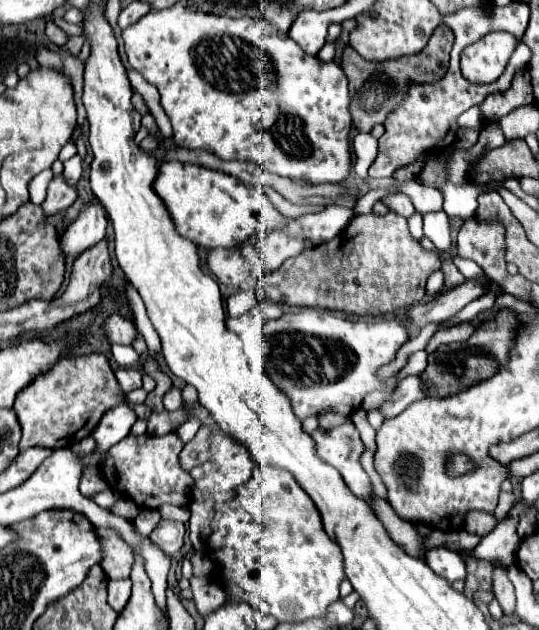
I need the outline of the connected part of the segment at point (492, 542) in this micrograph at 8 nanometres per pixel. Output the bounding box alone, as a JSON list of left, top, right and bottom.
[460,502,520,566]

